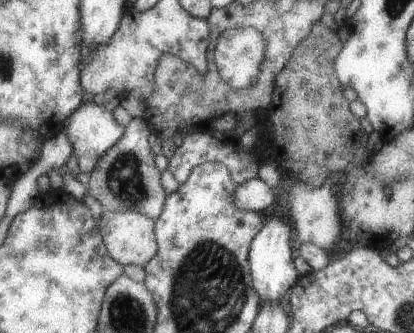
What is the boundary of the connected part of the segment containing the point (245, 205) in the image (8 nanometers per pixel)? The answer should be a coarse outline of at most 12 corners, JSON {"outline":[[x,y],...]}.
{"outline":[[260,177],[238,184],[237,206],[264,212],[277,200]]}

